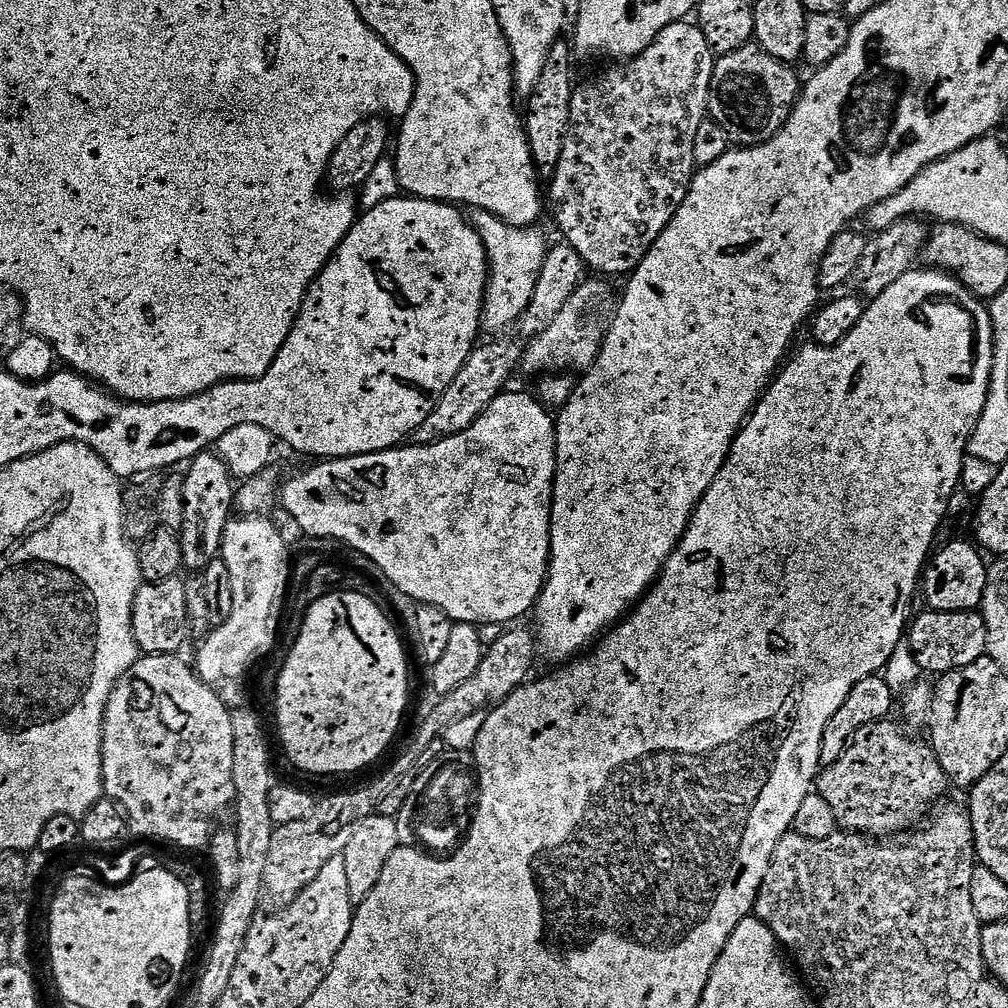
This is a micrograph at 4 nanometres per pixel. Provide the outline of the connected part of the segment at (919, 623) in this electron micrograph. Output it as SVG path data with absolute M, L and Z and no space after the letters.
M924 610L920 617L913 619L906 643L912 648L921 673L943 674L970 666L985 659L988 651L986 622L979 611L975 612L934 612Z

